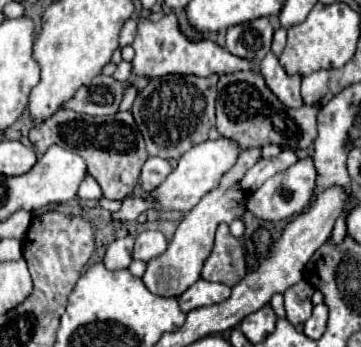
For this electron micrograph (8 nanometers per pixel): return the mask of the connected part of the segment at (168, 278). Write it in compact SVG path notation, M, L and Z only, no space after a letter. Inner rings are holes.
M249 148L243 150L237 158L237 162L233 164L233 168L229 172L223 174L221 182L217 188L213 188L211 192L207 192L197 206L193 206L181 220L181 224L177 226L177 232L173 236L173 240L169 242L167 250L153 258L151 262L147 262L147 270L143 274L143 282L145 286L157 294L157 296L165 296L165 298L177 298L179 294L183 294L191 284L195 284L199 280L201 268L209 256L209 252L213 250L213 240L215 240L215 230L217 224L225 222L231 224L235 218L243 216L245 212L245 196L241 196L241 192L237 192L237 184L241 180L241 176L245 176L245 172L261 158L261 150L259 148Z

